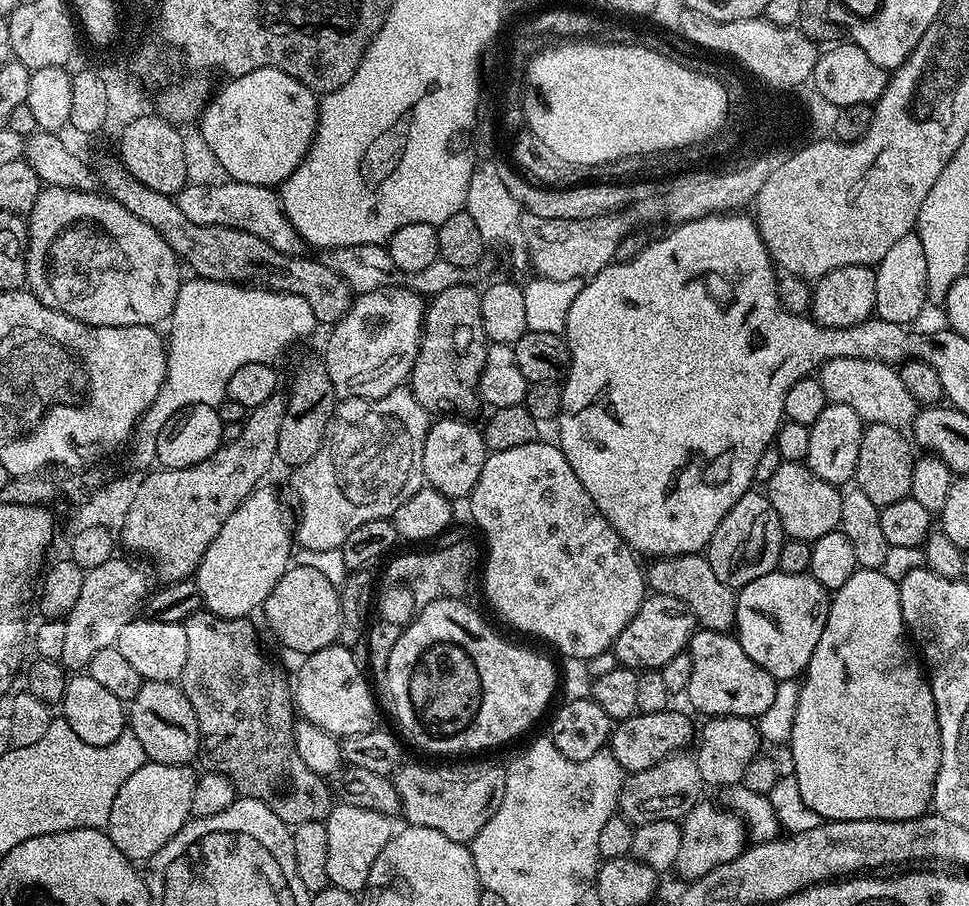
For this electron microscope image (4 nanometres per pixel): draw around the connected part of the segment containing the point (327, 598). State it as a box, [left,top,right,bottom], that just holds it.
[262,563,342,654]

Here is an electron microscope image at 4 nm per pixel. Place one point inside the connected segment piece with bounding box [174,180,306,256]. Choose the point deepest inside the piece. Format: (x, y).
(248, 207)

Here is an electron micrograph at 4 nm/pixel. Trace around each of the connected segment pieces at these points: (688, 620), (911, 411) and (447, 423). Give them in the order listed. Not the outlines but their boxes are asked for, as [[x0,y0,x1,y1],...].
[[610,594,697,670],[818,358,918,430],[422,418,489,502]]

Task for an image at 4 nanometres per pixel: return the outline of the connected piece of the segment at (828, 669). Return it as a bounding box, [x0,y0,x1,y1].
[790,567,942,820]

